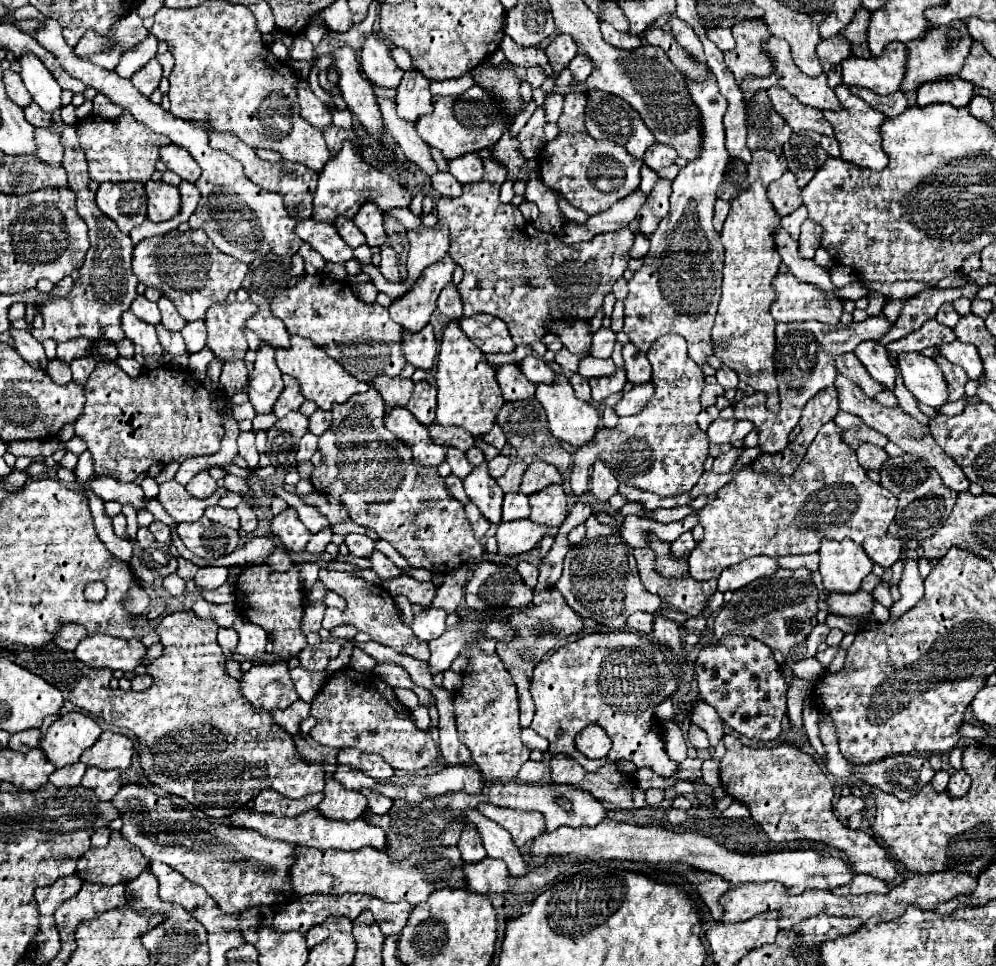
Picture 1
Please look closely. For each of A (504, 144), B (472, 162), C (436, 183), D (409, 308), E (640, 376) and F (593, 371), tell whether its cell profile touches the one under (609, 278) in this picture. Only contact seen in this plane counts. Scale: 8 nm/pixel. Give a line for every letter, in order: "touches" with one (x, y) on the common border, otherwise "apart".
A: touches (499, 160)
B: touches (483, 171)
C: touches (453, 197)
D: touches (452, 259)
E: apart
F: apart

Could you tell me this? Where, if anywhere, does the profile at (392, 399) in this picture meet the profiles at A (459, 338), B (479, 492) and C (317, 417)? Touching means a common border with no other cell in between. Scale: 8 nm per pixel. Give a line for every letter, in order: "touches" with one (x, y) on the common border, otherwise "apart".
A: apart
B: apart
C: apart

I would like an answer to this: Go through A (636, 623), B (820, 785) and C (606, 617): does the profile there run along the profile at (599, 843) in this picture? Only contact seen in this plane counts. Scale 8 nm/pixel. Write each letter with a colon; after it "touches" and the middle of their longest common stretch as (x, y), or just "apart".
A: apart
B: touches (847, 861)
C: apart

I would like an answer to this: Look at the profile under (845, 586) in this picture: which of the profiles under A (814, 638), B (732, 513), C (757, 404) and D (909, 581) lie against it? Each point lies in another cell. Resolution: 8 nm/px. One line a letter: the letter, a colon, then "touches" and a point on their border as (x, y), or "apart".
A: apart
B: touches (838, 541)
C: apart
D: apart

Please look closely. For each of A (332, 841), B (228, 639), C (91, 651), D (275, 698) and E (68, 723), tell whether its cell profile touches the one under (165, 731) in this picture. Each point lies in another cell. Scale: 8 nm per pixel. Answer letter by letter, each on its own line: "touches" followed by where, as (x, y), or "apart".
A: touches (237, 809)
B: touches (217, 640)
C: touches (102, 667)
D: touches (248, 702)
E: touches (84, 712)

